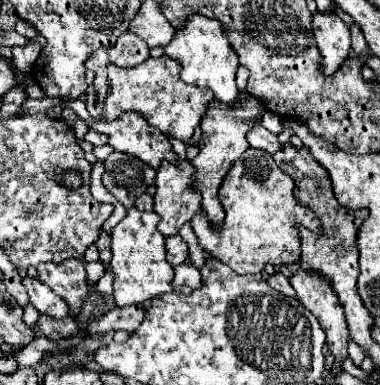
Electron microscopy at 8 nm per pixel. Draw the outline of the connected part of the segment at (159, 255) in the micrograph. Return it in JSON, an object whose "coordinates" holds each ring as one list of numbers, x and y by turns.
{"coordinates":[[129,209,127,215,117,223,111,237,111,271,115,273,113,279,113,297,117,307,125,305,141,305,147,299,155,299,161,293,173,291,173,267,167,265,163,257,163,241,165,237,157,231,159,217,153,211,145,213,139,209]]}

